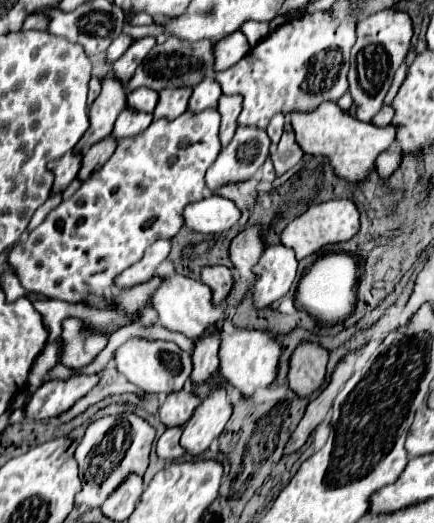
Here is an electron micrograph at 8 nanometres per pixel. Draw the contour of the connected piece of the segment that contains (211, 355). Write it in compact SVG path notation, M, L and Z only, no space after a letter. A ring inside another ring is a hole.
M207 334L207 338L195 342L195 352L193 352L193 374L191 374L191 384L199 386L207 382L219 368L219 340L213 334Z

